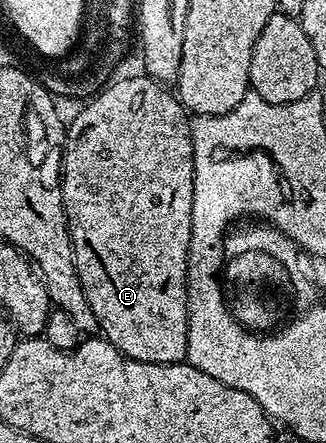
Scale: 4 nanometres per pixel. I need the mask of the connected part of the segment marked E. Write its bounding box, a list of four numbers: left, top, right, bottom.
[60,75,194,365]

